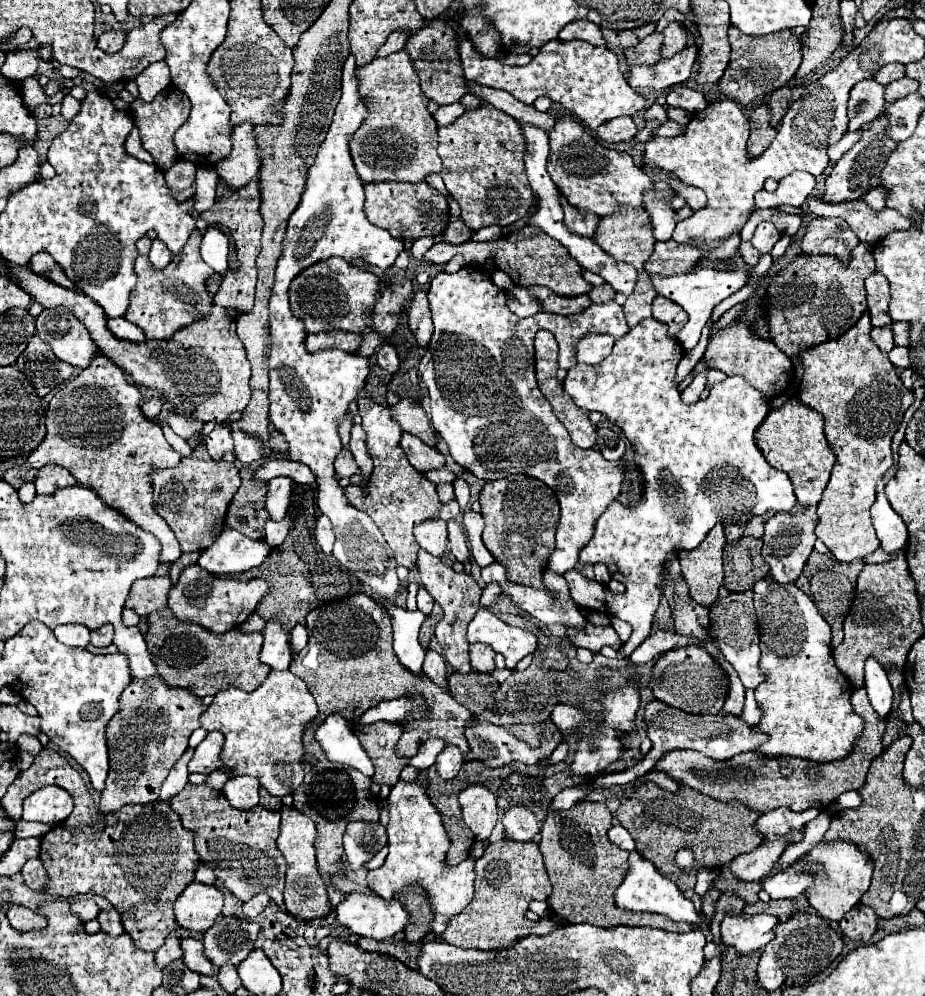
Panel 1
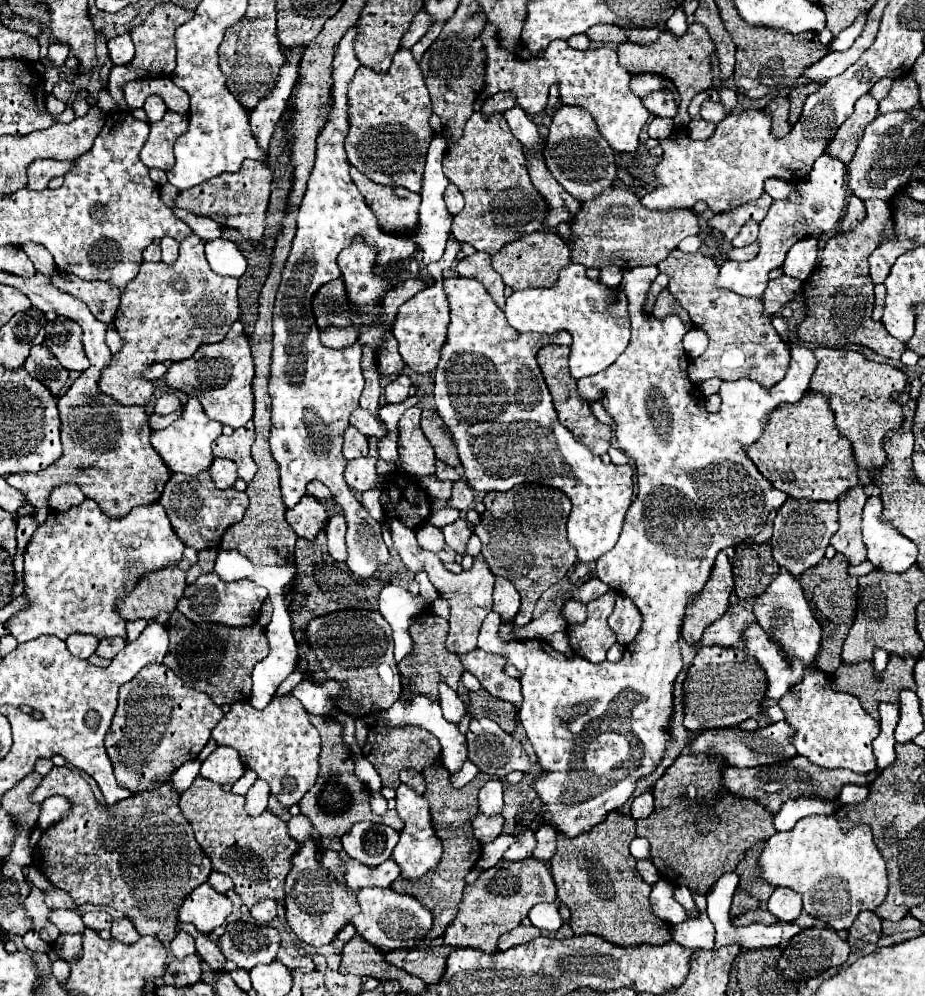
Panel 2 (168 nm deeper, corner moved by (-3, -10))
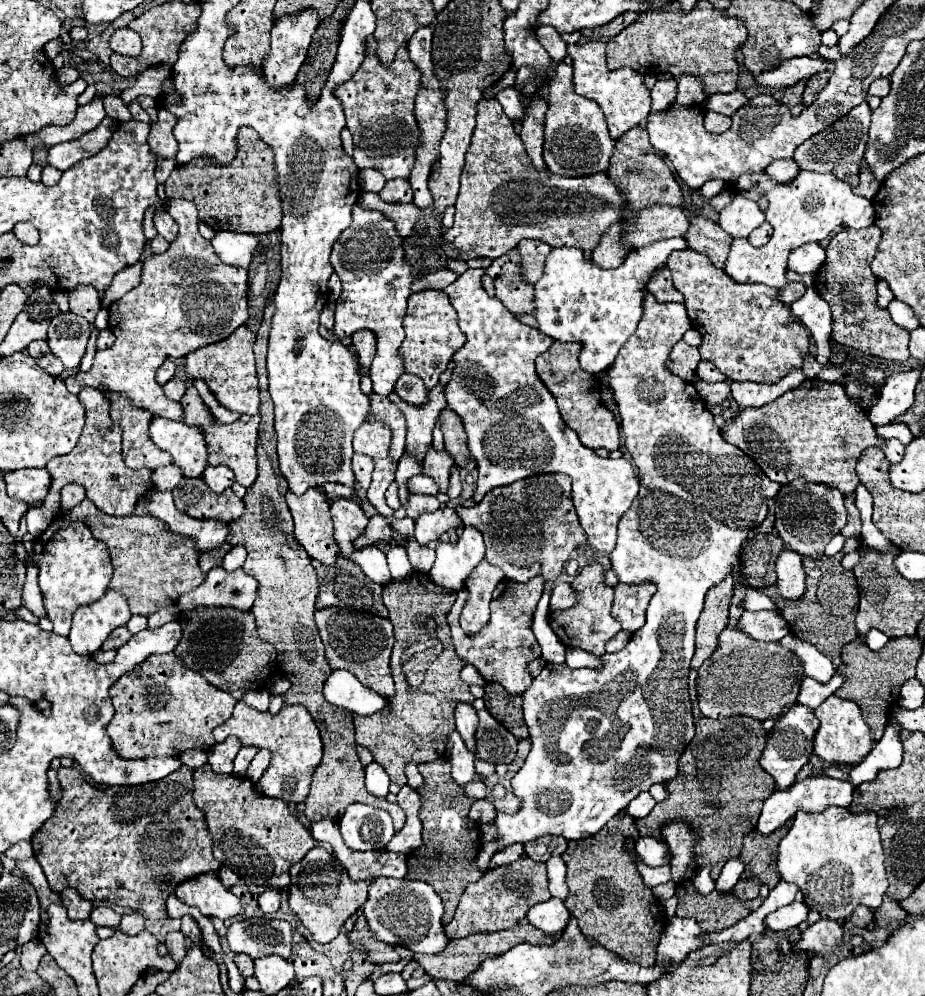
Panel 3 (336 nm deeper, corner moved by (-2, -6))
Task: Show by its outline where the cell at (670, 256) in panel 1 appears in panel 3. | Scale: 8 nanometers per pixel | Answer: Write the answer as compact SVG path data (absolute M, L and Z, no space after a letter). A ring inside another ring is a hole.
M690 248L672 252L666 266L672 270L674 288L684 296L692 326L702 334L702 358L712 362L730 380L774 384L780 382L788 372L802 368L804 356L808 354L808 330L802 328L802 324L792 316L790 308L778 300L782 292L780 288L768 288L764 284L738 284L724 270L714 268L708 256Z

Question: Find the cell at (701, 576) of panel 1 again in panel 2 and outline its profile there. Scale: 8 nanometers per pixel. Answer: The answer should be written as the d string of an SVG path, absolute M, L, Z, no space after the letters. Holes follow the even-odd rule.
M719 552L713 572L705 582L705 588L689 602L689 608L685 610L681 634L689 644L699 644L705 626L713 624L725 614L731 592L733 592L731 564L725 552Z

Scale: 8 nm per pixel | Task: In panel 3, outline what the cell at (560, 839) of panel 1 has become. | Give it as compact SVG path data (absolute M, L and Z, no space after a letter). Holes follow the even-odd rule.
M628 814L624 818L614 816L588 840L578 840L576 844L568 842L568 850L562 858L568 866L566 878L570 894L564 904L578 920L578 928L588 942L604 946L622 960L652 966L660 934L666 926L666 916L658 906L658 898L644 886L630 852L626 852L626 838L638 838L634 820Z

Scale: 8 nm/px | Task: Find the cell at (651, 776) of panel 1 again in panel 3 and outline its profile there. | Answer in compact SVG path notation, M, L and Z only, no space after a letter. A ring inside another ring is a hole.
M640 792L640 794L628 804L626 814L632 816L634 820L646 818L654 806L656 806L656 800L650 796L650 792Z

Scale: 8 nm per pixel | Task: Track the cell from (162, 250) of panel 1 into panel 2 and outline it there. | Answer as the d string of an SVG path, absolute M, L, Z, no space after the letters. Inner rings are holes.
M165 236L165 238L161 240L161 262L165 262L165 264L175 264L177 252L179 252L179 244L177 244L173 238Z

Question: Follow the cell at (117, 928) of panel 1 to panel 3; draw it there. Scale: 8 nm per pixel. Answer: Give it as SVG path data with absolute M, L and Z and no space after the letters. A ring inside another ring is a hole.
M138 912L126 914L126 916L122 916L122 922L120 922L118 928L122 932L130 934L130 936L136 936L136 934L140 934L144 930L144 916L140 916Z

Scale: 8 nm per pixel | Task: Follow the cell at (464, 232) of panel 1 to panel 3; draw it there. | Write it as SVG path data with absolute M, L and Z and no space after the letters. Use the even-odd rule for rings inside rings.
M440 290L416 292L408 298L403 325L406 336L400 346L400 358L406 364L406 372L420 376L428 388L434 388L440 380L440 374L452 360L454 352L464 346L464 332L460 332L456 310L452 308L448 296Z

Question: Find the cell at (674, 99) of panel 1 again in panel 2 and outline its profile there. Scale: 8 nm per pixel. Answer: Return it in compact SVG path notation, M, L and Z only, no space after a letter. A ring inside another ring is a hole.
M703 102L701 106L701 118L707 120L707 122L719 122L727 116L729 112L725 112L725 108L719 104L719 102Z

